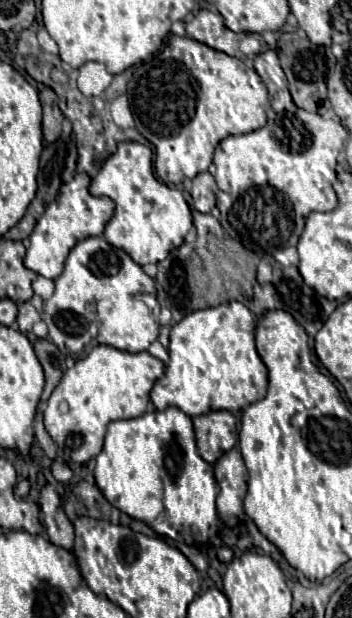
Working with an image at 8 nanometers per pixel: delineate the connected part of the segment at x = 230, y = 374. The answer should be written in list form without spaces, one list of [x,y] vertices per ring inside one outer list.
[[[241,302],[189,312],[170,331],[169,366],[151,390],[157,410],[175,406],[187,416],[211,410],[241,412],[267,394],[267,368],[255,348],[255,314]]]

